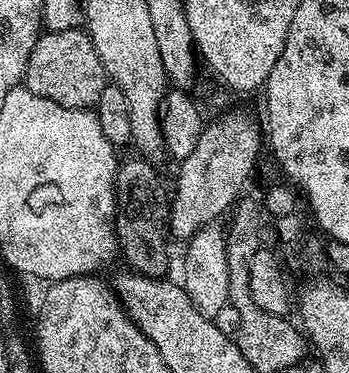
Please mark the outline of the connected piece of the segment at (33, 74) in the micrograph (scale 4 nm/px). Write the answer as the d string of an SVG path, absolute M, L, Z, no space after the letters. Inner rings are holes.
M83 27L41 34L30 51L29 64L22 81L23 87L38 94L38 98L50 98L50 102L58 102L58 106L85 110L95 109L98 98L102 98L105 83L98 50L94 50L94 42Z

